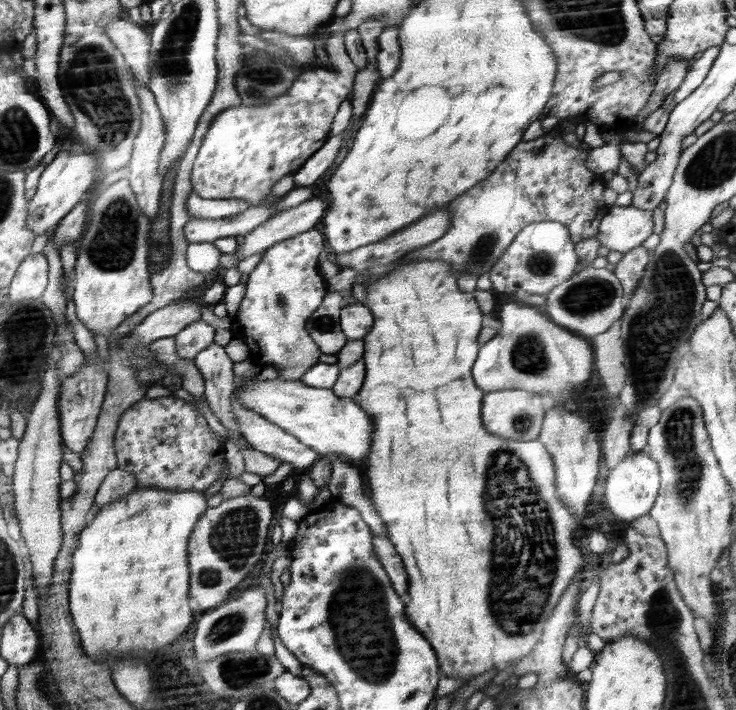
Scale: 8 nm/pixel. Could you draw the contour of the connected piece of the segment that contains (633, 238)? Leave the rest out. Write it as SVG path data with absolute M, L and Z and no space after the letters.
M612 205L610 212L601 220L596 236L598 242L609 250L622 253L640 246L653 233L652 213L632 205Z

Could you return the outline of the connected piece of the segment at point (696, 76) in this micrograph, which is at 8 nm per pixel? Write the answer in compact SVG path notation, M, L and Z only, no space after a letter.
M713 46L702 51L702 56L696 59L690 68L687 75L682 81L682 84L674 92L674 104L683 102L691 92L694 92L698 86L702 85L702 81L706 78L708 71L714 64L719 53L719 47Z

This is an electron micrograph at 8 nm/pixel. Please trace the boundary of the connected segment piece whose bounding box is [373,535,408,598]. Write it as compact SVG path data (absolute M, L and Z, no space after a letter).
M373 535L373 545L376 547L377 557L385 567L386 574L393 580L394 590L398 595L408 598L408 576L401 556L395 551L394 545L388 537Z

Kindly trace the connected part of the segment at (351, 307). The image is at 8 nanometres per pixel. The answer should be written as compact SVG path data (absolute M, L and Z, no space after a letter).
M346 301L340 312L341 330L347 340L364 339L372 329L373 316L361 303Z

